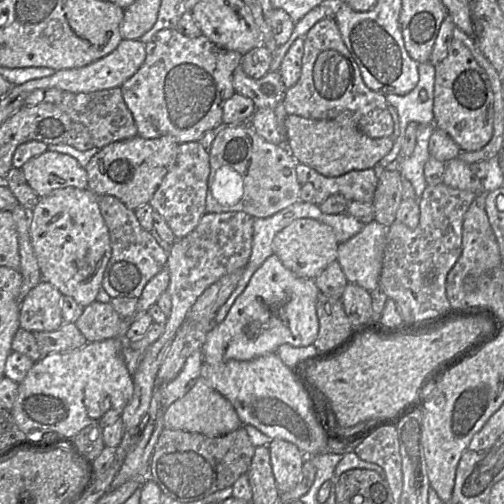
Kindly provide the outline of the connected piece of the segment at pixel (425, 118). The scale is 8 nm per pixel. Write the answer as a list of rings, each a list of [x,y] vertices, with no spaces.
[[[430,62],[418,65],[419,79],[417,85],[406,95],[388,94],[387,102],[397,110],[400,135],[393,139],[391,150],[376,164],[386,167],[398,157],[404,132],[410,122],[434,124],[433,101],[436,66]]]

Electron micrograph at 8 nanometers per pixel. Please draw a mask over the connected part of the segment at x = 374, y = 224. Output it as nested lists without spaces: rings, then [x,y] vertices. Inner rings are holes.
[[[375,219],[365,224],[363,229],[344,243],[338,244],[337,261],[348,283],[354,283],[367,291],[379,287],[379,277],[382,269],[382,260],[385,247],[387,227]]]

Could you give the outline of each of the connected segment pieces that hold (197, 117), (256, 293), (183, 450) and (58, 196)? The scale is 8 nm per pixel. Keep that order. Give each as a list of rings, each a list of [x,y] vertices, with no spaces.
[[[176,29],[158,31],[146,43],[146,58],[140,69],[120,88],[124,101],[131,111],[138,135],[153,139],[171,136],[177,143],[198,141],[208,130],[218,130],[223,125],[223,107],[235,93],[233,73],[241,66],[243,54],[222,48],[205,35],[187,37]]]
[[[271,255],[253,274],[243,293],[236,299],[226,318],[214,326],[202,347],[203,363],[220,366],[229,360],[248,361],[275,353],[284,344],[304,348],[314,343],[319,330],[317,300],[319,290],[314,280],[299,278],[286,269],[276,255]]]
[[[244,427],[217,437],[164,428],[154,447],[150,464],[150,480],[158,484],[164,495],[176,501],[194,502],[216,491],[231,487],[241,475],[247,473],[254,451],[255,447]]]
[[[67,187],[41,197],[30,211],[31,242],[40,267],[42,280],[53,284],[65,296],[71,296],[83,307],[97,301],[112,248],[108,227],[101,214],[97,197],[90,189]]]

